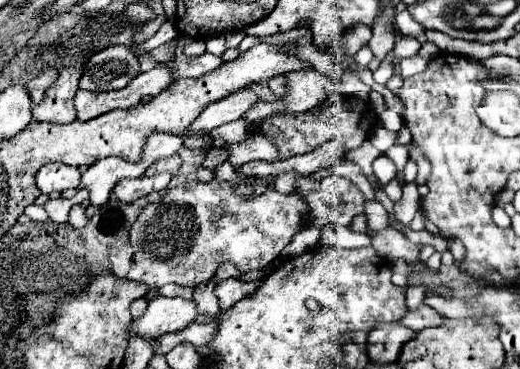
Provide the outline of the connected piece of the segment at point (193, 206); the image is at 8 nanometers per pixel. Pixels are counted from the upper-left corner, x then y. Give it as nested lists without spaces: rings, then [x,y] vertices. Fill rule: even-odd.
[[[213,178],[211,182],[189,182],[173,188],[163,196],[161,202],[149,204],[131,228],[131,246],[135,250],[133,264],[129,270],[129,280],[147,284],[157,290],[163,284],[179,286],[197,286],[215,276],[215,270],[223,262],[233,262],[241,274],[259,270],[271,264],[281,250],[293,240],[297,232],[309,226],[309,204],[301,194],[279,194],[271,186],[259,196],[241,196],[233,190],[233,184]]]

